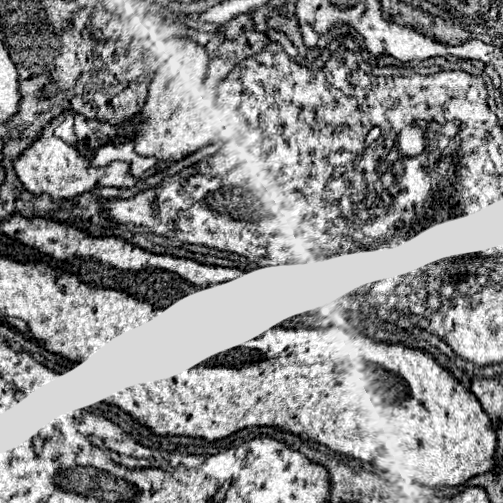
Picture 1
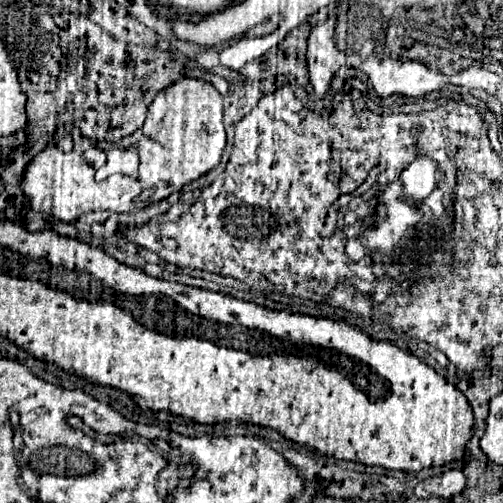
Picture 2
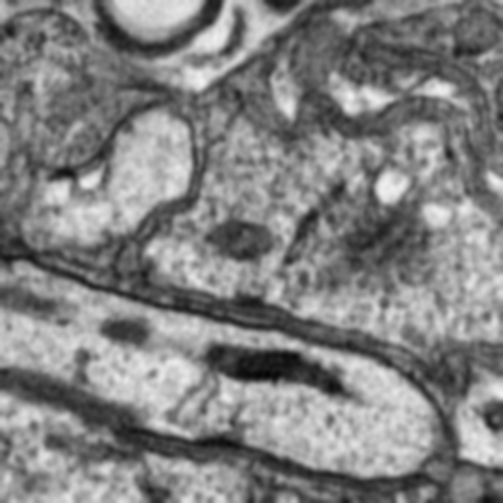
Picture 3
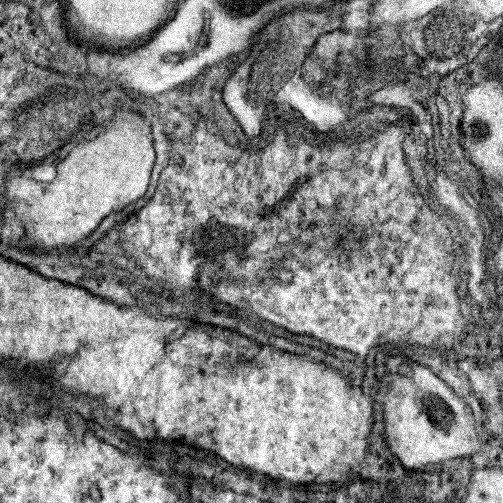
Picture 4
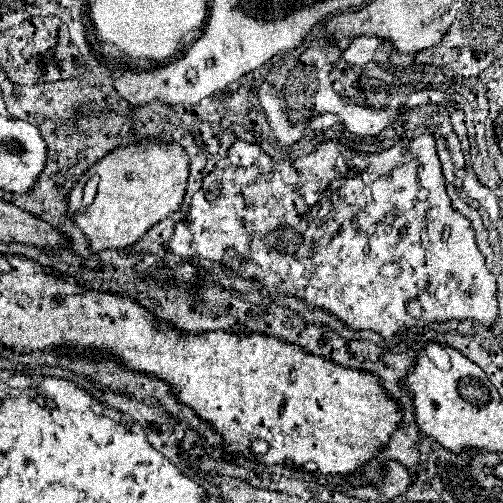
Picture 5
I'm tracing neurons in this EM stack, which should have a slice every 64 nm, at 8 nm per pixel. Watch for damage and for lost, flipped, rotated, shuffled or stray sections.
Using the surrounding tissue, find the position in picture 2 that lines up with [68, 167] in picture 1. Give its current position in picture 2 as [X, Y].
[66, 180]

